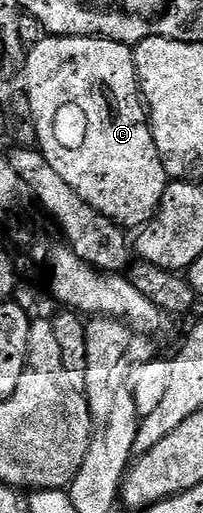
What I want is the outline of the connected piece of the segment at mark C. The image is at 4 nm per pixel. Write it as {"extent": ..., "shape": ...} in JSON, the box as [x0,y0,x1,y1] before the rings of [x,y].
{"extent":[25,35,171,229],"shape":[[[55,35],[40,39],[37,44],[28,48],[25,57],[25,95],[27,100],[29,99],[29,111],[33,114],[31,126],[35,132],[36,146],[51,165],[51,169],[55,169],[55,173],[59,173],[59,177],[63,177],[63,181],[67,181],[67,185],[71,185],[71,189],[75,189],[75,193],[79,193],[79,197],[87,201],[87,205],[99,209],[103,217],[107,217],[122,229],[130,229],[129,227],[140,229],[151,222],[153,215],[161,208],[163,193],[169,188],[171,182],[169,175],[165,172],[165,162],[159,157],[159,149],[155,149],[155,141],[149,128],[149,113],[145,100],[141,97],[141,86],[137,83],[133,53],[134,48],[128,43],[94,39],[88,35]]]}

